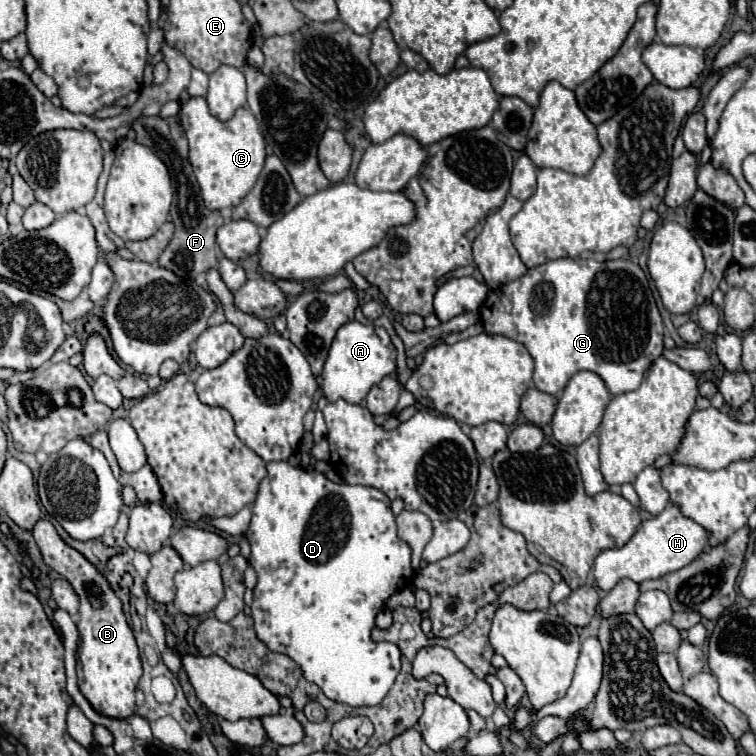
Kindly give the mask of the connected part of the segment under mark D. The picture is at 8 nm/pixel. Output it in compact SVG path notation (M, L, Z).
M268 462L266 468L268 468L268 474L260 482L258 496L252 504L252 522L244 534L252 546L252 556L248 562L258 574L258 584L254 588L254 602L250 606L252 620L254 620L254 632L268 646L268 650L290 656L302 668L304 678L314 682L330 700L342 702L348 706L376 706L378 702L382 702L382 698L388 694L390 686L394 684L398 670L400 670L400 656L402 654L400 654L398 646L392 642L374 642L370 638L370 630L374 628L376 614L384 608L386 600L394 592L398 592L402 584L410 582L414 576L414 570L410 566L412 550L396 534L396 522L394 522L394 514L390 510L390 498L376 488L334 484L324 474L318 474L318 472L306 470L306 468L298 468L298 466L290 466L288 462Z

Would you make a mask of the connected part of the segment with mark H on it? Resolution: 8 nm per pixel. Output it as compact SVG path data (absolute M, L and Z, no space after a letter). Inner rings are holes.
M668 504L662 514L652 516L642 522L642 526L636 530L636 534L622 546L622 548L608 548L602 550L594 560L594 578L596 584L610 592L622 578L630 578L636 584L652 578L662 578L668 572L680 570L688 566L694 558L700 556L708 546L708 532L696 524L694 520L680 514L678 506Z

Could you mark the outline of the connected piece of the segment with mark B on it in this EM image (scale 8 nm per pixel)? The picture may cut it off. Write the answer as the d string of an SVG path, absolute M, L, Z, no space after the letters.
M38 520L32 536L44 562L64 576L80 598L80 642L78 642L78 686L92 708L110 718L128 718L134 714L134 692L142 676L142 662L132 628L126 622L122 600L114 594L106 576L78 550L70 548L48 520Z

